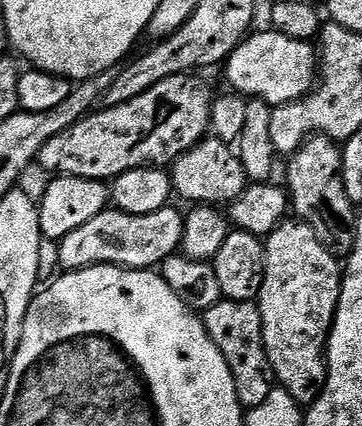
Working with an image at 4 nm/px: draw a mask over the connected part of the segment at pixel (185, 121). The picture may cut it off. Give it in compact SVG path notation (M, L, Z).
M194 74L164 78L164 82L140 94L140 98L132 98L132 102L91 112L68 130L57 132L52 139L44 142L36 159L37 167L42 167L49 174L113 182L117 176L133 168L173 165L187 150L195 148L203 140L210 127L212 96L206 93L198 78Z

